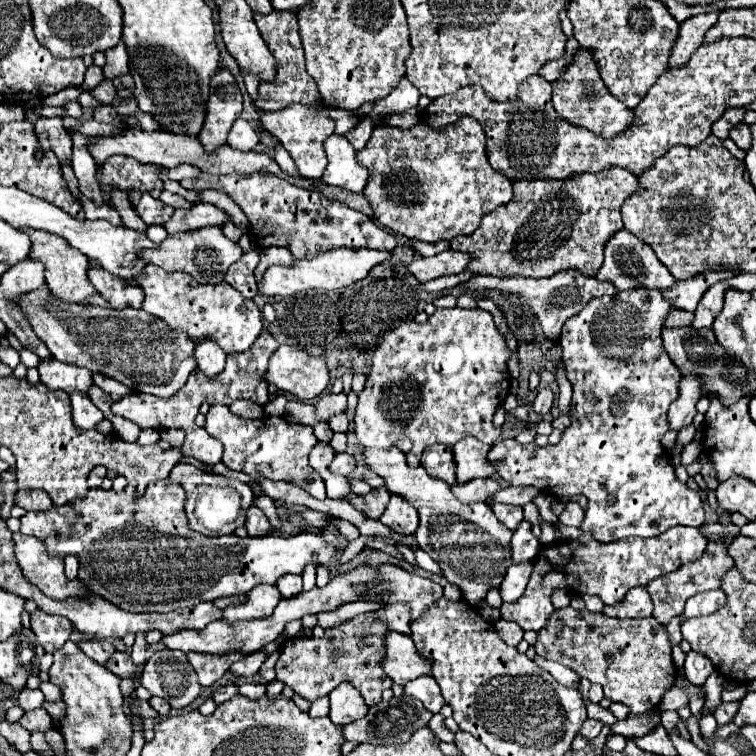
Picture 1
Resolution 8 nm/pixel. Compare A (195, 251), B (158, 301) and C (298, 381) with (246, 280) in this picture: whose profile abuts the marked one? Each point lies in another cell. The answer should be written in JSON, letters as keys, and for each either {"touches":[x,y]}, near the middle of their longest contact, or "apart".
{"A":{"touches":[232,266]},"B":{"touches":[237,290]},"C":"apart"}

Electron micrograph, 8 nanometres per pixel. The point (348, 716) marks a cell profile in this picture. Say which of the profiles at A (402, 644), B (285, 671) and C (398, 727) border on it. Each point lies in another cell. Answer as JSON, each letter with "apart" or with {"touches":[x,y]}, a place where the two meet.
{"A":"apart","B":{"touches":[354,688]},"C":{"touches":[358,719]}}

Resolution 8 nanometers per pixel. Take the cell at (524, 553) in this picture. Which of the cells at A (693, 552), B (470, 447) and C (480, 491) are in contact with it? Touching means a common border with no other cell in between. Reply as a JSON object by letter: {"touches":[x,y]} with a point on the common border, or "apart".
{"A":{"touches":[537,554]},"B":"apart","C":"apart"}

